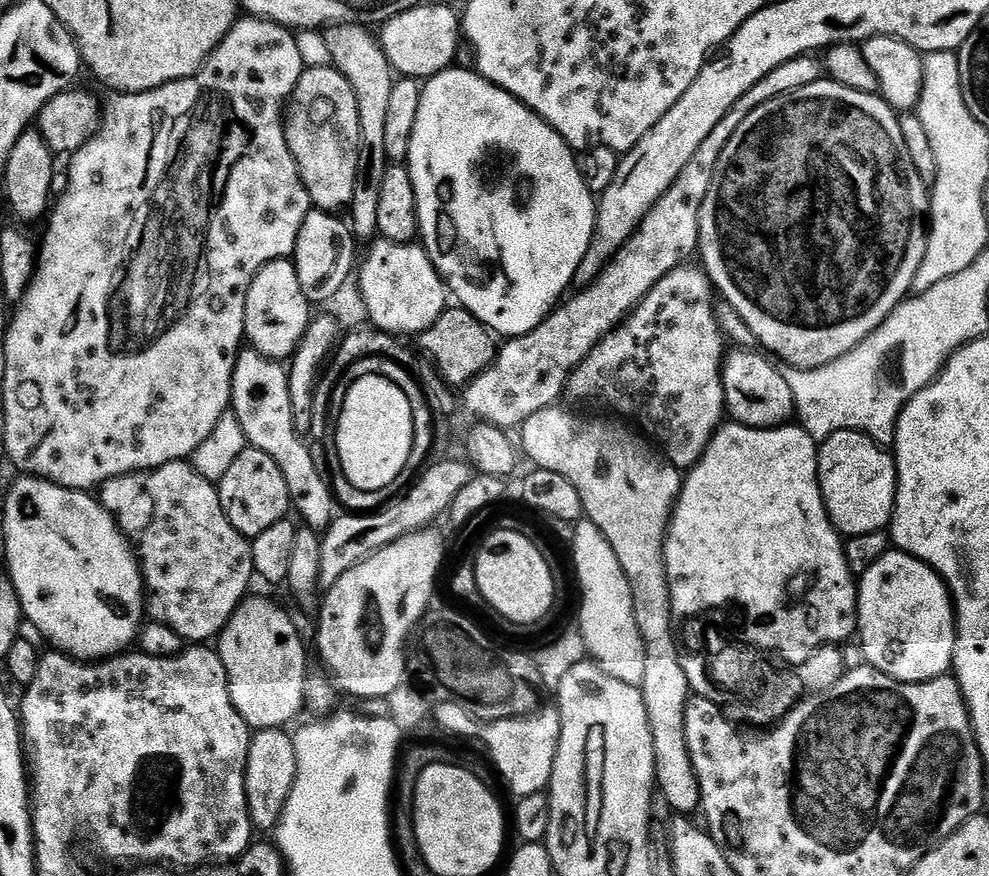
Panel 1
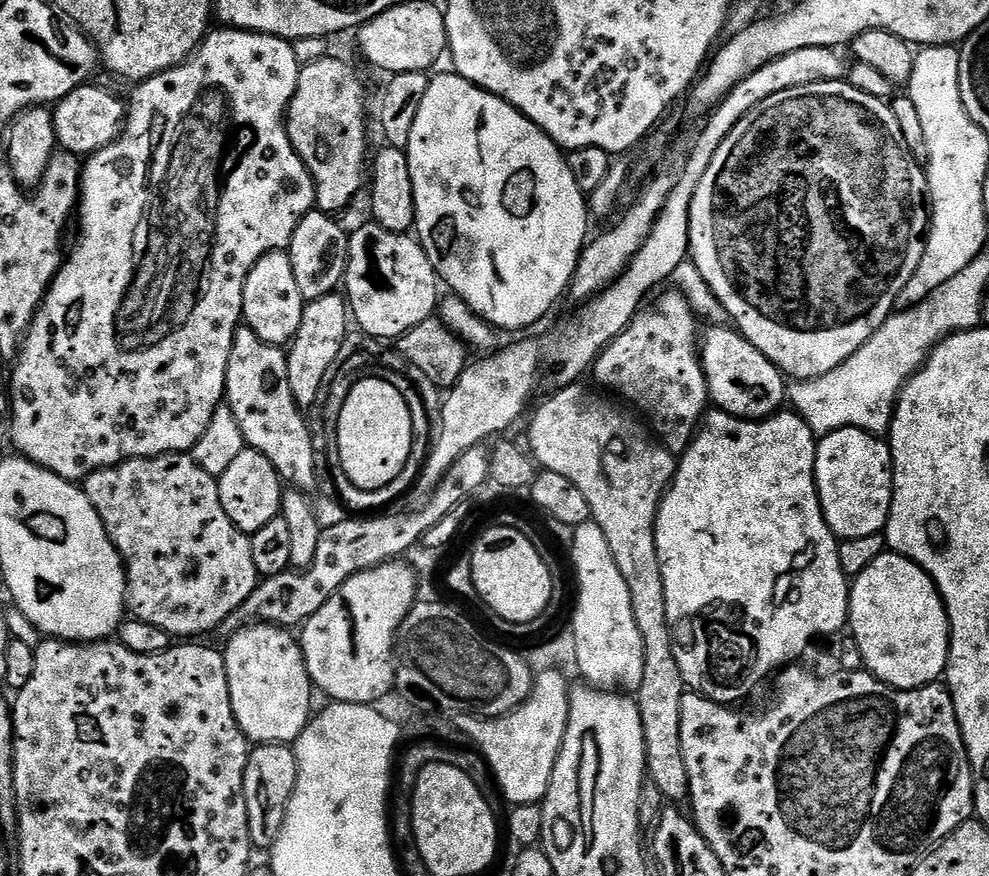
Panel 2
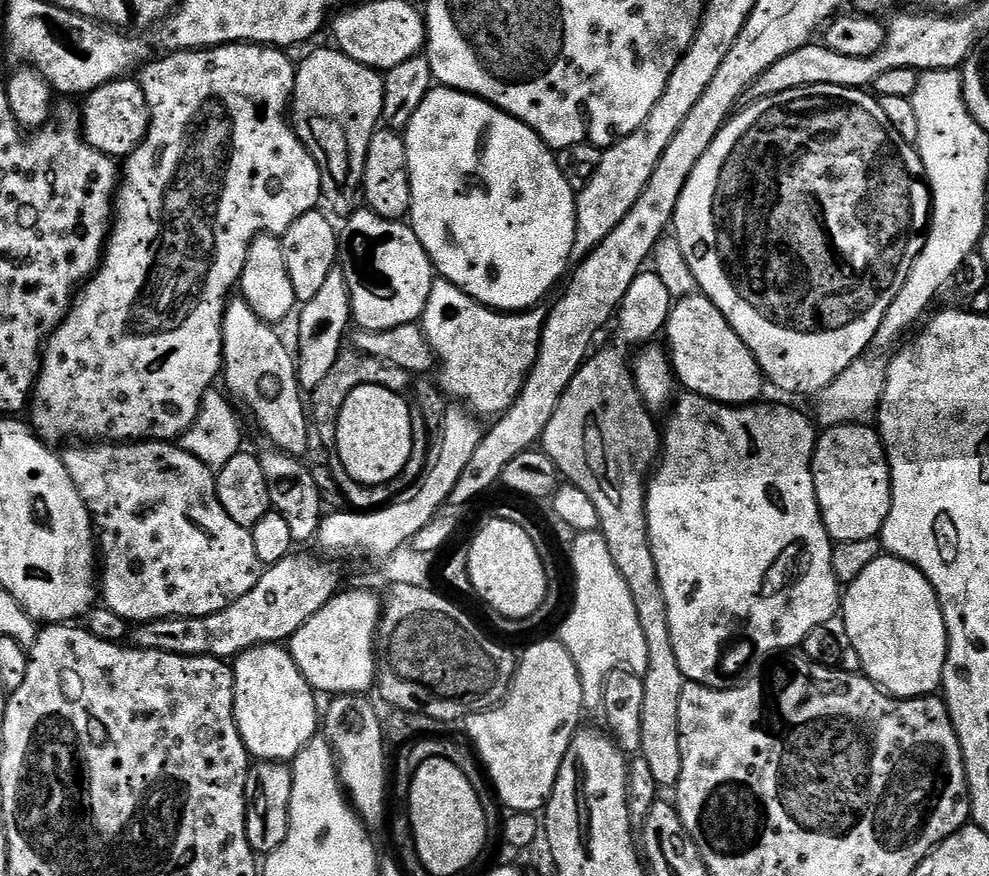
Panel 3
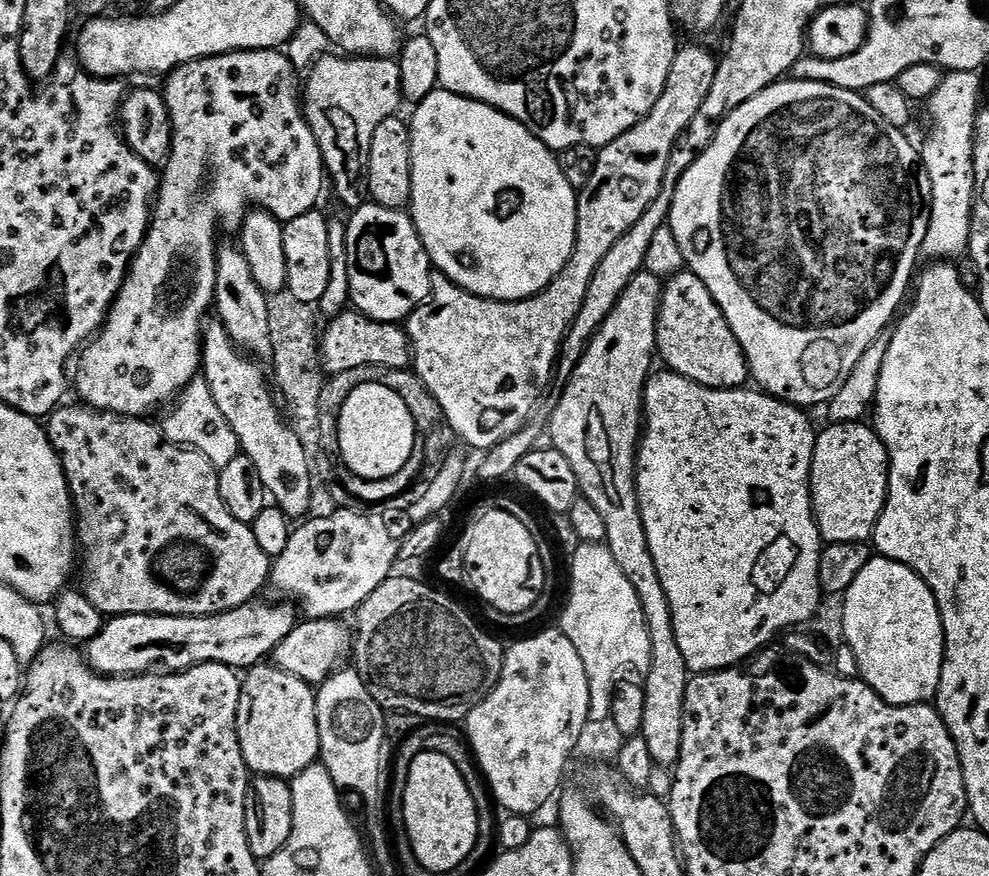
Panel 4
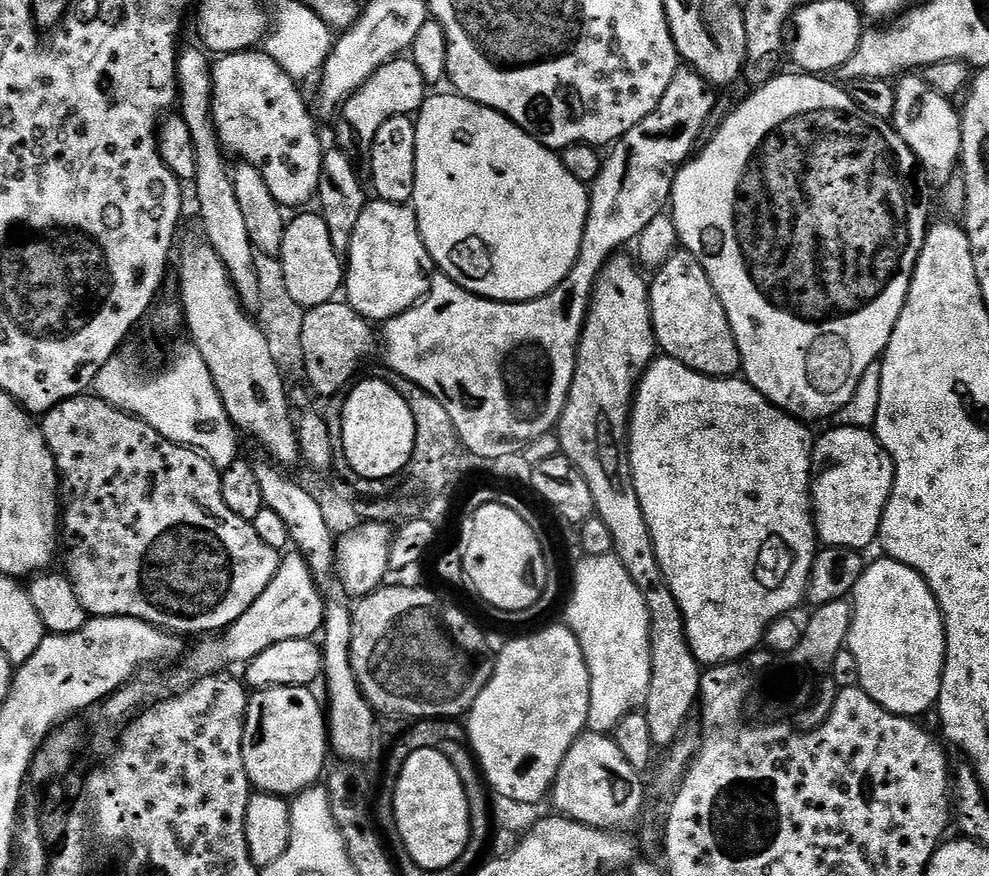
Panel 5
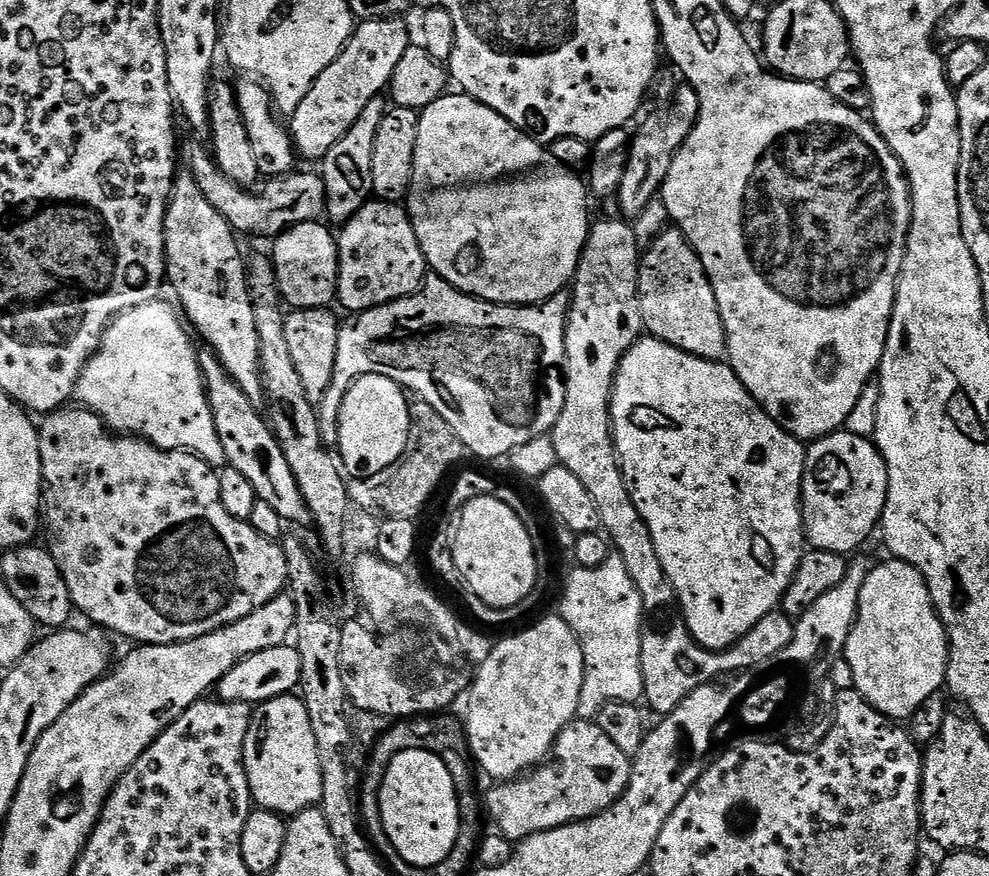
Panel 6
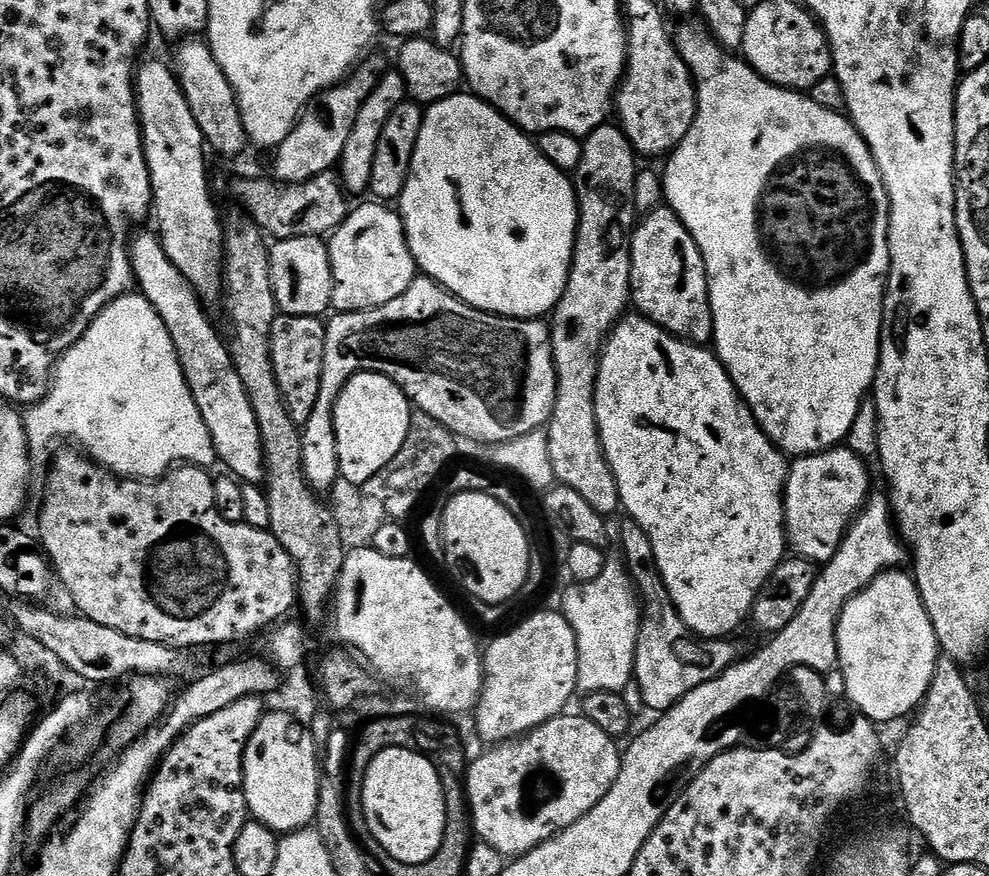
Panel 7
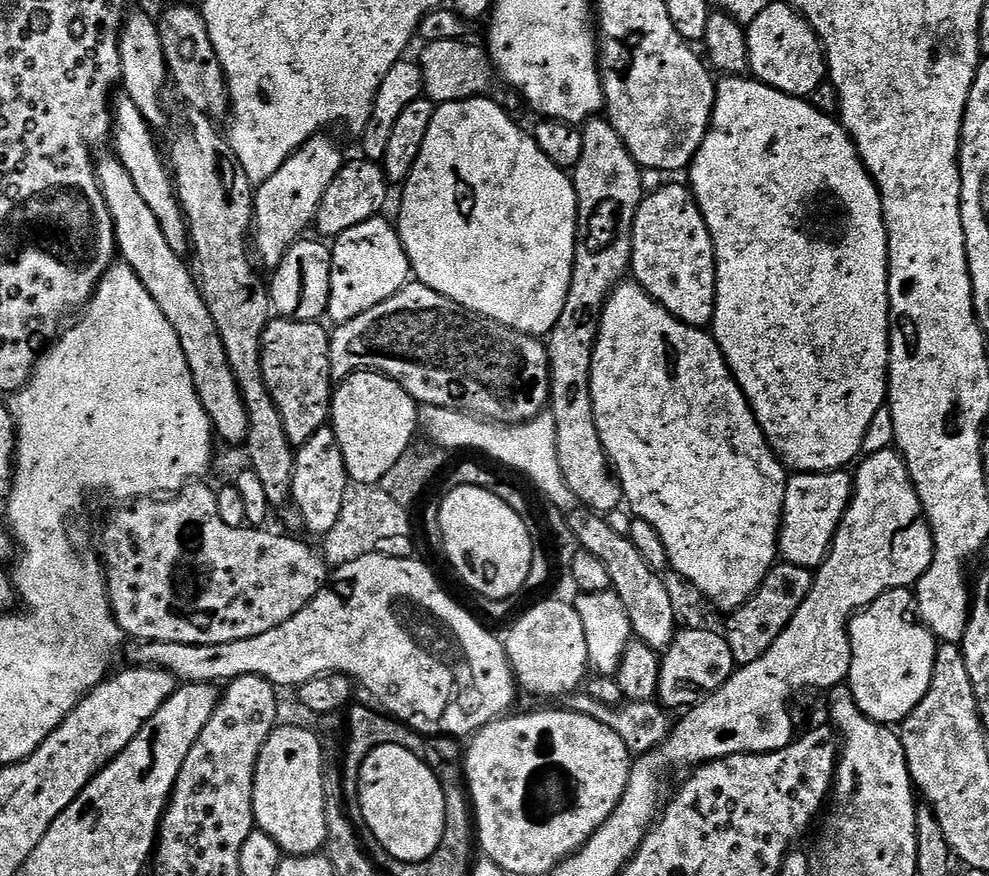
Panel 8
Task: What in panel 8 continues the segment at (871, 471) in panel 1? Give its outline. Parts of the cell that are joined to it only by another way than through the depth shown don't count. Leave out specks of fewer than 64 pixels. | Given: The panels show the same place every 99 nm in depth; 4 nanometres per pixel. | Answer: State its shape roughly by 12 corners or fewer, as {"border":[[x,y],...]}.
{"border":[[844,470],[789,475],[783,563],[828,557],[852,501]]}

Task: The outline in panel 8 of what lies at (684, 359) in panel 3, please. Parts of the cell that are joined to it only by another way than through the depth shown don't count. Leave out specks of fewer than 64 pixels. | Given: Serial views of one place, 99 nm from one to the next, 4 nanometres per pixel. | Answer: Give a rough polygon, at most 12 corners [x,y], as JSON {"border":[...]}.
{"border":[[691,187],[641,200],[630,276],[695,328],[716,309],[716,251]]}

